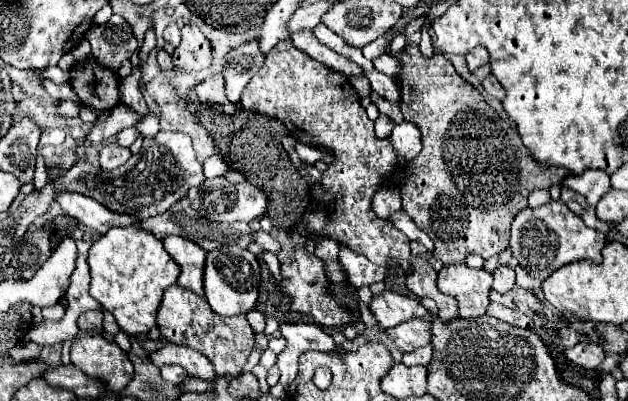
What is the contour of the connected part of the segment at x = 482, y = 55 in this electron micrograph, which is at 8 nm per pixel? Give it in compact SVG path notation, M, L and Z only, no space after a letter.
M475 47L473 51L469 51L465 55L465 59L467 59L467 67L473 71L473 69L477 69L489 61L489 53L485 47Z

